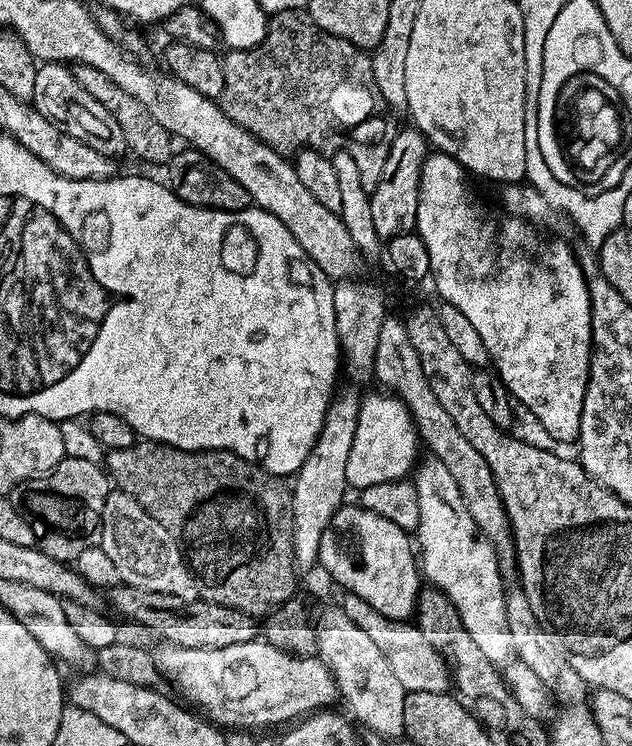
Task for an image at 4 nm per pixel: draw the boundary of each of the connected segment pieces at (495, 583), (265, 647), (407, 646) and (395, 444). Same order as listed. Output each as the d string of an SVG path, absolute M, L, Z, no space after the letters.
M428 458L428 461L422 464L414 472L420 511L420 521L414 530L414 540L418 545L418 563L422 569L423 579L431 587L438 588L448 595L450 602L454 602L462 618L462 626L466 626L466 634L474 638L475 644L482 649L482 654L486 654L486 658L490 658L497 666L503 666L513 659L514 653L510 626L506 622L506 602L504 601L506 585L504 579L500 577L496 551L492 549L492 543L478 531L475 522L470 518L464 500L460 497L458 486L454 478L450 478L450 470L446 470L442 462L435 458Z
M257 638L250 642L238 642L238 646L222 646L221 648L177 648L175 646L160 646L164 648L155 649L154 657L156 660L156 669L160 672L161 677L165 681L168 680L172 684L176 684L176 688L185 696L183 699L187 701L193 709L199 710L201 713L206 714L207 719L211 723L219 726L221 729L229 730L228 728L260 728L256 730L264 730L267 724L284 724L289 722L299 721L301 718L307 717L309 714L327 709L329 706L338 700L338 693L336 689L335 679L333 678L330 670L323 662L315 655L298 657L292 656L288 652L283 652L270 645L263 638Z
M351 594L345 595L342 600L342 607L351 622L367 633L371 637L371 641L382 650L382 655L386 658L387 665L391 667L391 672L402 682L407 693L409 692L448 692L450 688L450 673L448 664L440 657L438 650L434 650L434 646L430 646L430 642L426 642L422 638L422 630L417 628L415 623L405 622L403 620L391 620L386 618L386 614L378 614L378 610L374 610L374 606L370 606L370 602L362 602L362 598Z
M380 392L360 400L358 430L354 434L354 446L350 446L350 462L346 462L346 478L356 490L378 482L405 479L417 463L418 435L407 406L399 396Z

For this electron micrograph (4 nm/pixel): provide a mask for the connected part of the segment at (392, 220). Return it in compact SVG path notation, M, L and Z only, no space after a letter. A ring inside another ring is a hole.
M407 126L392 140L392 145L386 148L384 156L385 166L378 178L376 188L370 193L370 211L374 218L374 230L380 235L381 241L393 240L398 234L416 231L416 215L418 214L418 190L420 189L420 175L424 159L430 154L428 139L415 126Z

